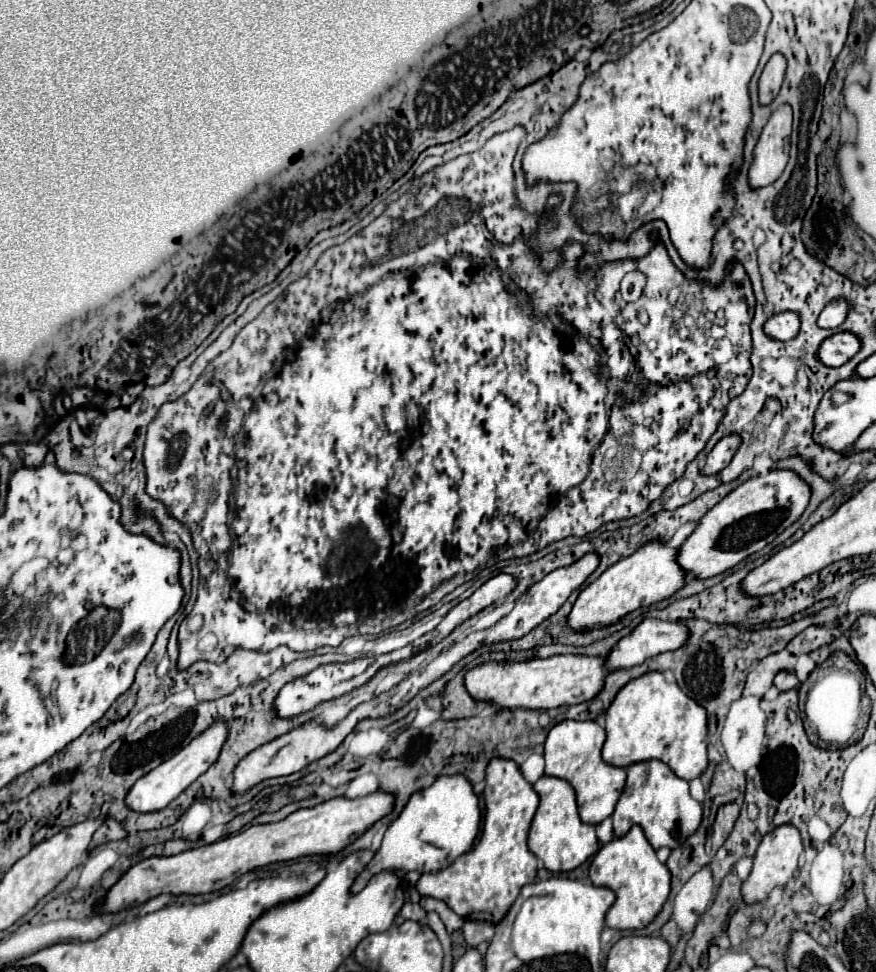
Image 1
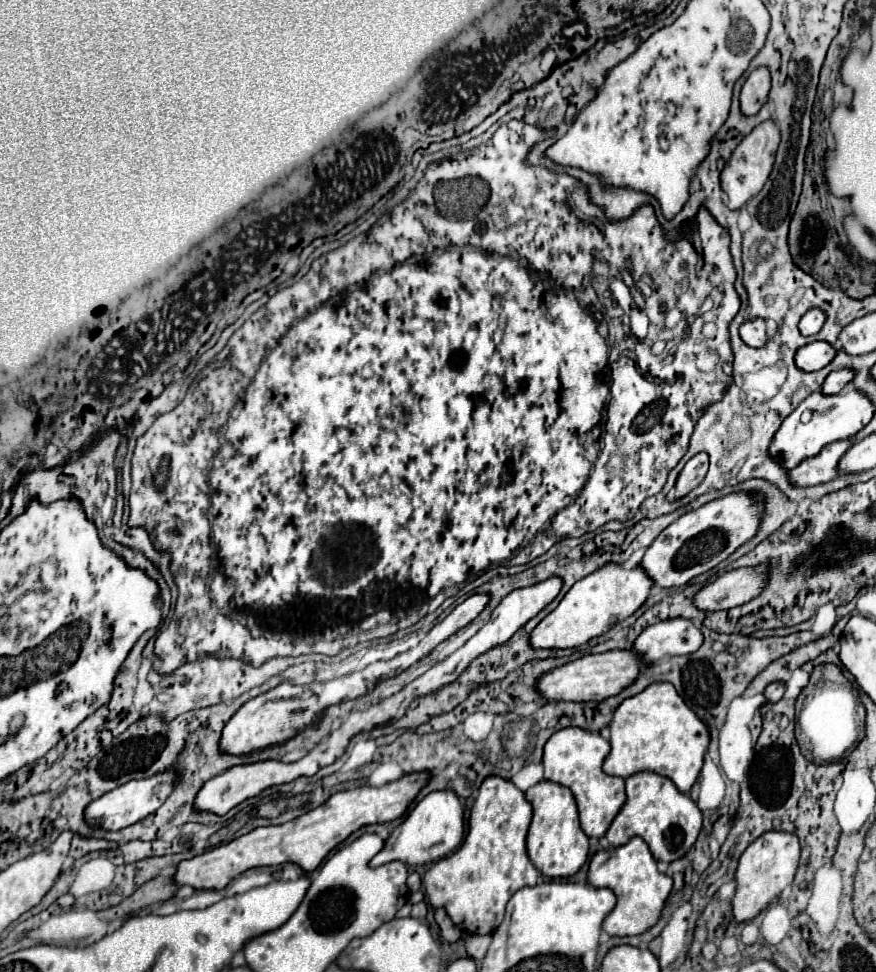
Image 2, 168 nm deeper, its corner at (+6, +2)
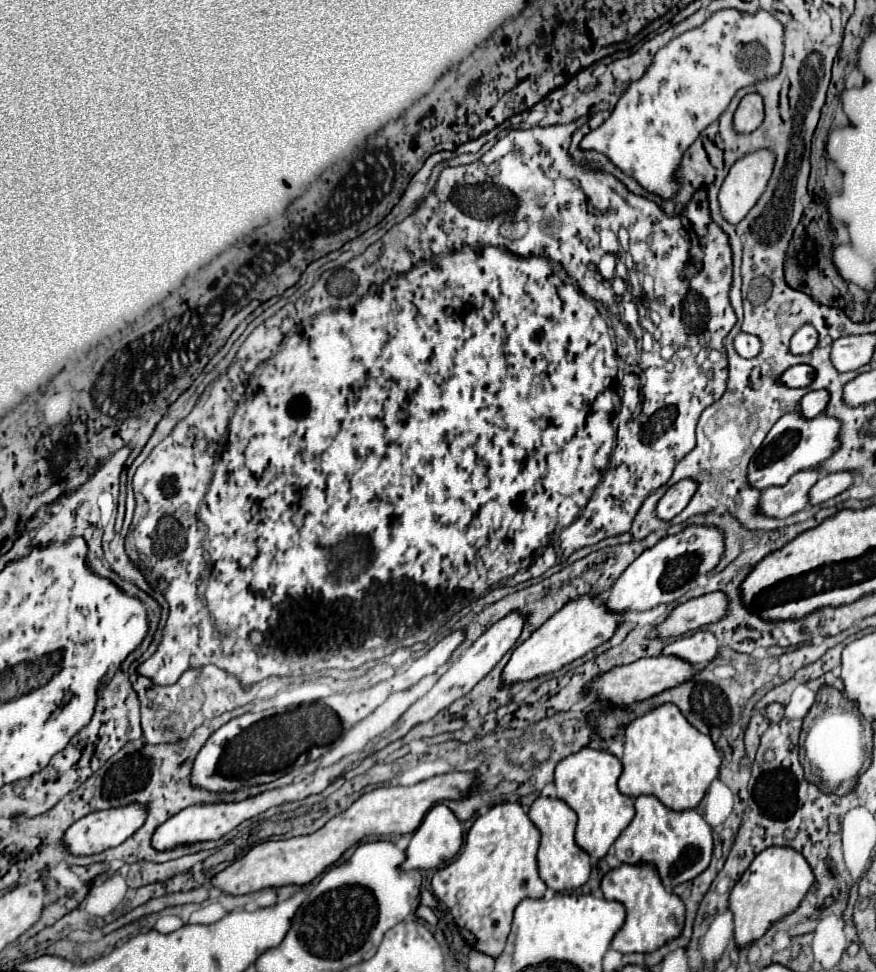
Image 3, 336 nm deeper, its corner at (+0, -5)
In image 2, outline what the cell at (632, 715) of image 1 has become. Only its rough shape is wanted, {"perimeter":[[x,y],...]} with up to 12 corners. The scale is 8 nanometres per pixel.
{"perimeter":[[669,682],[615,710],[605,774],[687,794],[711,740]]}

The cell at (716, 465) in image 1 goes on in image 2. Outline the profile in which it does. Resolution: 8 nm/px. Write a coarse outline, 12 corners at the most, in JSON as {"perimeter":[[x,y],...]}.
{"perimeter":[[695,454],[677,476],[675,498],[689,494],[707,474],[709,456]]}

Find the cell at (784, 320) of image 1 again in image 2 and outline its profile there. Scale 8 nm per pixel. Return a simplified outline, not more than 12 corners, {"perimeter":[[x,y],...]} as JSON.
{"perimeter":[[747,320],[739,338],[761,348],[767,342],[765,320]]}

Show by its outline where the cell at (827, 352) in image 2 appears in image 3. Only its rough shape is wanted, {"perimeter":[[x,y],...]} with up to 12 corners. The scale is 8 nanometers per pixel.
{"perimeter":[[807,363],[789,367],[783,383],[807,387],[813,381],[813,367]]}

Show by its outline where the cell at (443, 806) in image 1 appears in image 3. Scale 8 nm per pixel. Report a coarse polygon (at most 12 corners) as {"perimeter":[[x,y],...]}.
{"perimeter":[[447,805],[429,809],[401,869],[437,869],[463,845]]}

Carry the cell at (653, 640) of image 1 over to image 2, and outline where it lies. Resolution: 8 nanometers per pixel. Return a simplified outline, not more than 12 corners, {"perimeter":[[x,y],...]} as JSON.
{"perimeter":[[675,618],[647,626],[635,652],[647,662],[699,650],[703,634]]}

